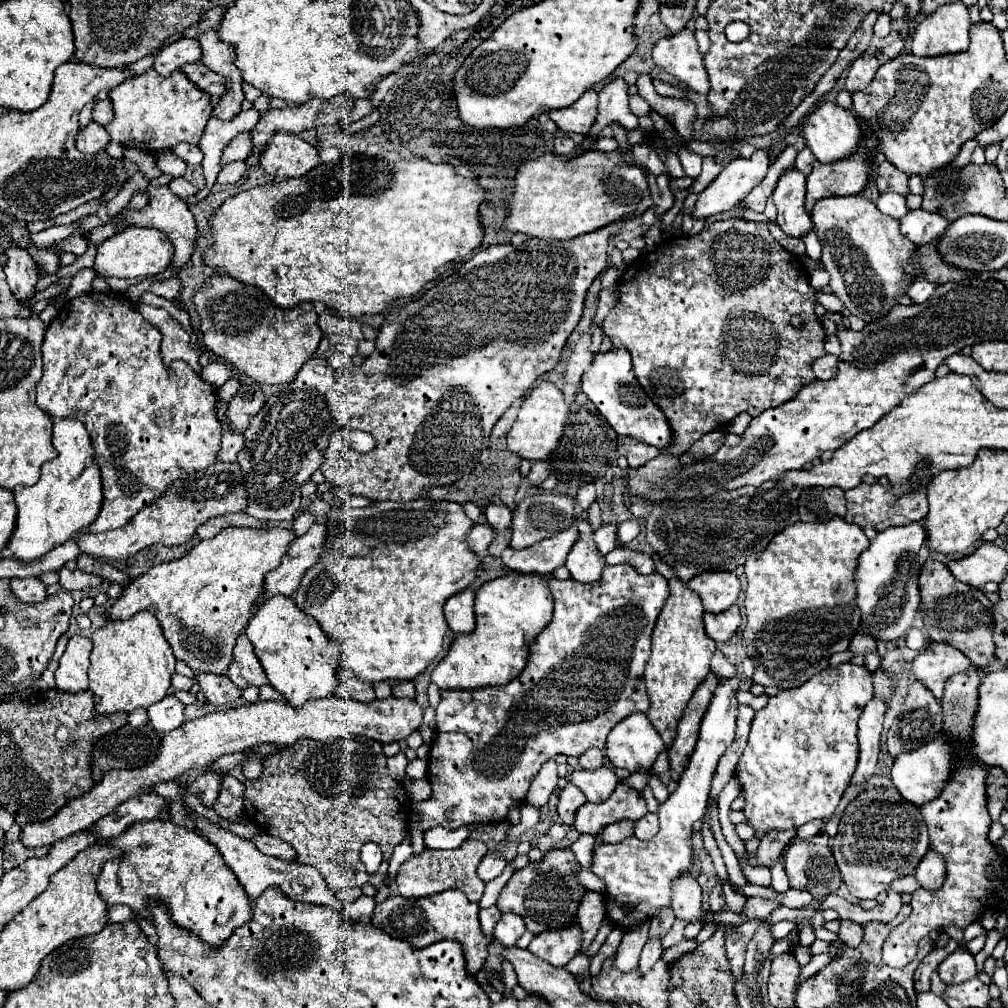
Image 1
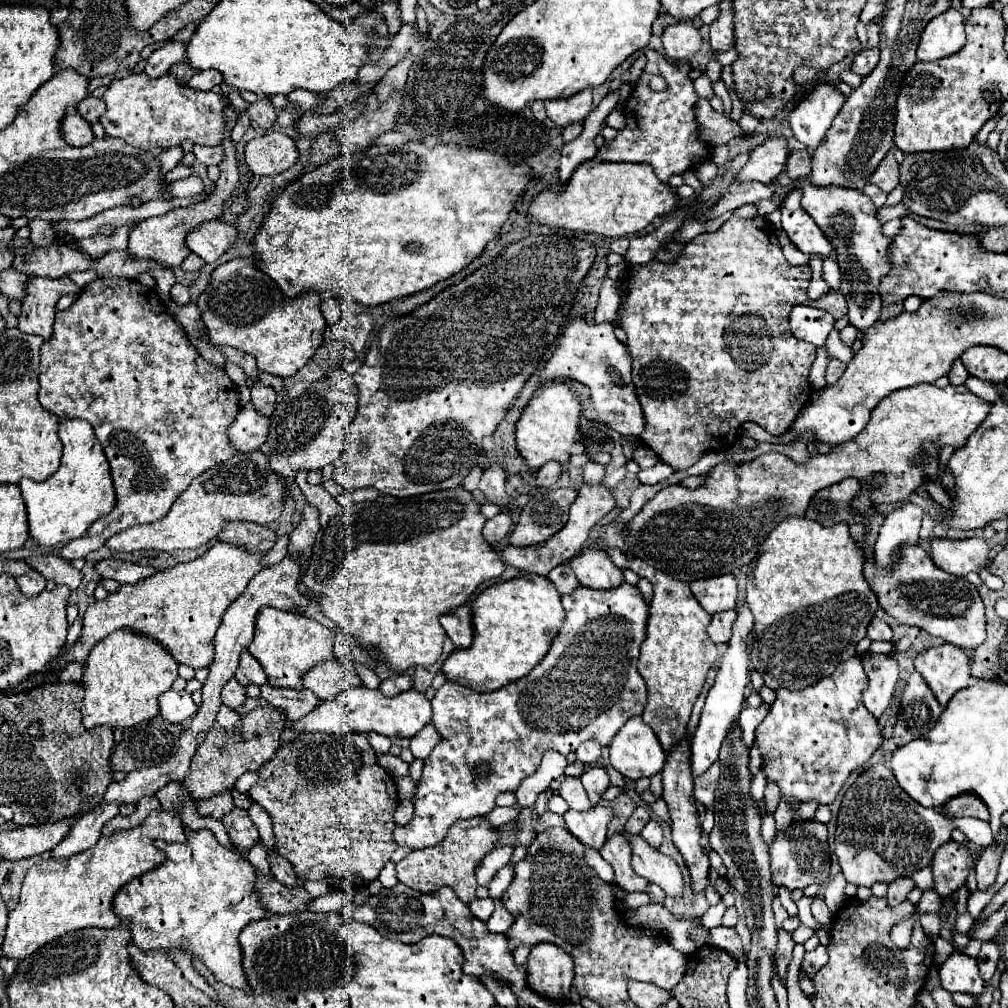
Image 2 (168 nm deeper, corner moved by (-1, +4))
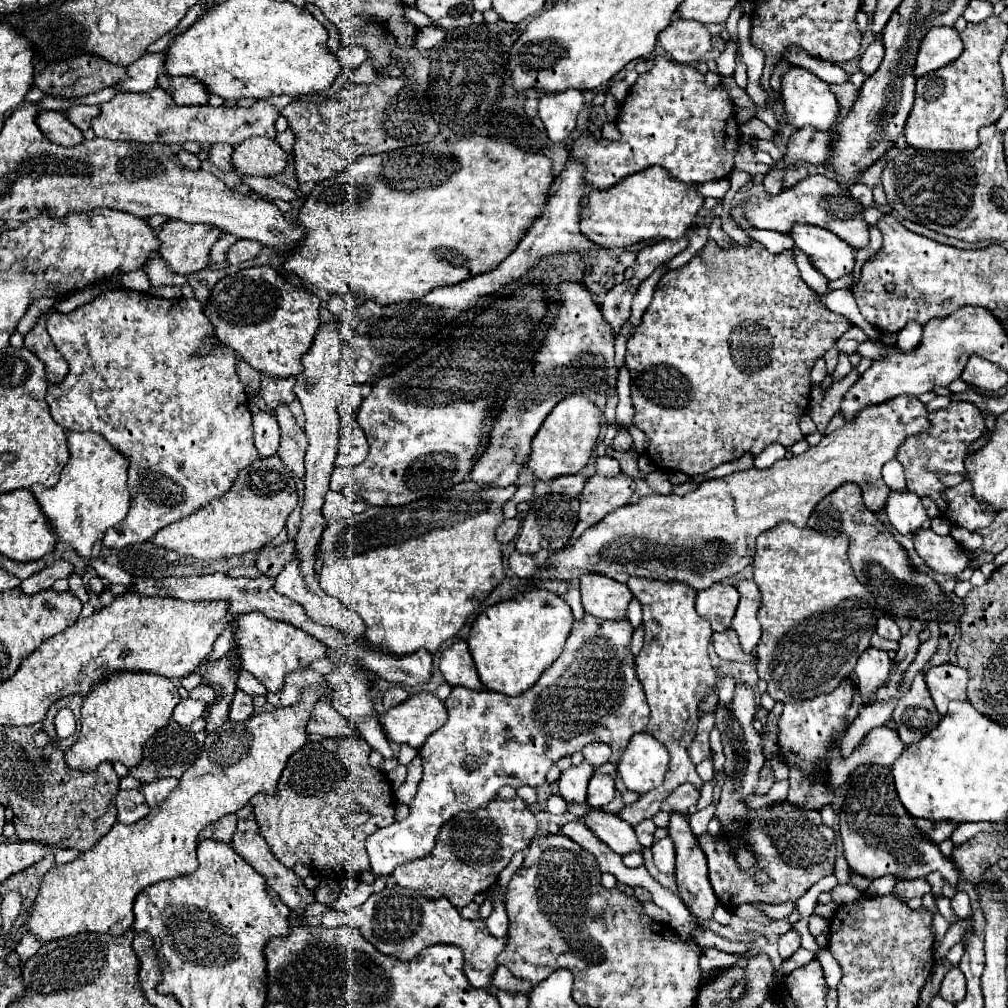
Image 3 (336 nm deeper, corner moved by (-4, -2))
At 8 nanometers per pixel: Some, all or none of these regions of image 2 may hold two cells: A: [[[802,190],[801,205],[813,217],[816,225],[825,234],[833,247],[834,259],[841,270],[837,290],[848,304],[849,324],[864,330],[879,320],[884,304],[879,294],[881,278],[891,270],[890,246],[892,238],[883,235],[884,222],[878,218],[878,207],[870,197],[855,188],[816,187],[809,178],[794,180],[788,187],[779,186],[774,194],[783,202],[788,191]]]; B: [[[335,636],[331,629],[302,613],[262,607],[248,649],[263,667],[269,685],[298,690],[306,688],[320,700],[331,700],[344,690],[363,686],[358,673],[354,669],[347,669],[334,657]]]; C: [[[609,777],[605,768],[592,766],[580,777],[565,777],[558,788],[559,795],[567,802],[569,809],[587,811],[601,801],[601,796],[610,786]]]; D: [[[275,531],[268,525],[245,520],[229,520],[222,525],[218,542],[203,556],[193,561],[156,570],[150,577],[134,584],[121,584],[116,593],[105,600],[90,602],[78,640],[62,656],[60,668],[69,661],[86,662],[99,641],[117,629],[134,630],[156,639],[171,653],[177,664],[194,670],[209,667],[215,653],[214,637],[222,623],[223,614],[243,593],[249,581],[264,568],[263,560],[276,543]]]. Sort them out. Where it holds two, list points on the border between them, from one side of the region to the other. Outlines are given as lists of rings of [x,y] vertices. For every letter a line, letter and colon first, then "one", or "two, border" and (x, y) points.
A: one
B: two, border (334, 658), (323, 660), (311, 668), (302, 677), (302, 685), (304, 687)
C: two, border (579, 777), (578, 779), (592, 805)
D: two, border (218, 541), (224, 540), (240, 544), (249, 551), (266, 553)

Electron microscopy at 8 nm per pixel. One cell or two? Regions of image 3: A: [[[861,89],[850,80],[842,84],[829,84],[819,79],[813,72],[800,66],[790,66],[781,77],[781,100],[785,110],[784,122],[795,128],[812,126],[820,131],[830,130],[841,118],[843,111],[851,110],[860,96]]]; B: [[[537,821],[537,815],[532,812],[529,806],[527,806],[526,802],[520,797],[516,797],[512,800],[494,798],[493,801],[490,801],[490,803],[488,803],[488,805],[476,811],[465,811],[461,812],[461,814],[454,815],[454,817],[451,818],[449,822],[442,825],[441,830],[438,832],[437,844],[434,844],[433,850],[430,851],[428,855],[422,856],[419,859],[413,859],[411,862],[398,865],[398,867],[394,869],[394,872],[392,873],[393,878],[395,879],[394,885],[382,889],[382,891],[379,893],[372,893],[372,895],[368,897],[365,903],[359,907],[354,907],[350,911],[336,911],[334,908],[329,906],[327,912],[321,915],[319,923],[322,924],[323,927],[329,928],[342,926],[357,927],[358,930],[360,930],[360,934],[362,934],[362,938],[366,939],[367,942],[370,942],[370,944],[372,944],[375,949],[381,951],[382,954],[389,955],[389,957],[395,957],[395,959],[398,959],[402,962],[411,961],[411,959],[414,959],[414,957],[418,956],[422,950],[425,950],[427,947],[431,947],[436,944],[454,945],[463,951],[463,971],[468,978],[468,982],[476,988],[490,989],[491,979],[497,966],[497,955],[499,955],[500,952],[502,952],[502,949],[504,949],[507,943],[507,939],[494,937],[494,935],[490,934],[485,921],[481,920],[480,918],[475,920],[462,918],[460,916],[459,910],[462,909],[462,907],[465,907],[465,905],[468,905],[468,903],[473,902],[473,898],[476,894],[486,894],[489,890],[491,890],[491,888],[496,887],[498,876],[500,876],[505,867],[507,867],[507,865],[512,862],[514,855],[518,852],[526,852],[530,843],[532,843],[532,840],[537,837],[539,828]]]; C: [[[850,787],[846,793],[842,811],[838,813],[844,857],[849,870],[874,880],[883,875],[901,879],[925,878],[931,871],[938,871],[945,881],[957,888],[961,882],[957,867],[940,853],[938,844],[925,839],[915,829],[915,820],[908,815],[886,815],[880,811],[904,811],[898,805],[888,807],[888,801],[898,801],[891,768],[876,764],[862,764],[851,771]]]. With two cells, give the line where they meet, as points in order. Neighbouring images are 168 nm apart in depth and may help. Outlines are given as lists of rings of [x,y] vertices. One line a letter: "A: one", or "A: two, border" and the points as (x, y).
A: two, border (829, 84), (829, 90), (842, 111)
B: two, border (395, 884), (412, 888), (429, 898), (437, 898), (444, 895), (459, 909)
C: one

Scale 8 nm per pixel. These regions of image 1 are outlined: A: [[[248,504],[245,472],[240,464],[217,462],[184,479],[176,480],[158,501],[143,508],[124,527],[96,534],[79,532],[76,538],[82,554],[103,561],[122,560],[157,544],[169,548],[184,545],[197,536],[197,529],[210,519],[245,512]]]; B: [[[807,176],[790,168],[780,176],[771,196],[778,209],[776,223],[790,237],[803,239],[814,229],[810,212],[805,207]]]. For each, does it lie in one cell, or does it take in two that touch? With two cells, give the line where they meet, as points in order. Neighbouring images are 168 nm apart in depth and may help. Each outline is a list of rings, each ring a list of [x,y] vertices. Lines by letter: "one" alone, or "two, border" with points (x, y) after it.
A: one
B: one

